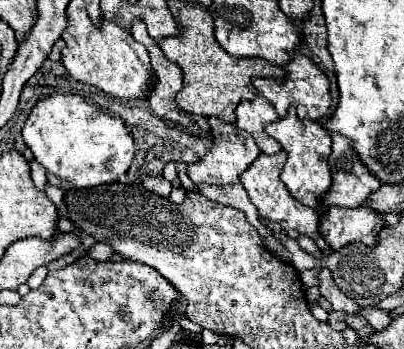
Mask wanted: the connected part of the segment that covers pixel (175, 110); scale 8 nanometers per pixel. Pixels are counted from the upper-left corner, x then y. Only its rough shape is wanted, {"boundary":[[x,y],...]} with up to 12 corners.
{"boundary":[[135,20],[131,34],[139,40],[153,66],[151,110],[183,128],[193,120],[175,94],[183,86],[181,68],[167,60],[147,34]]}

